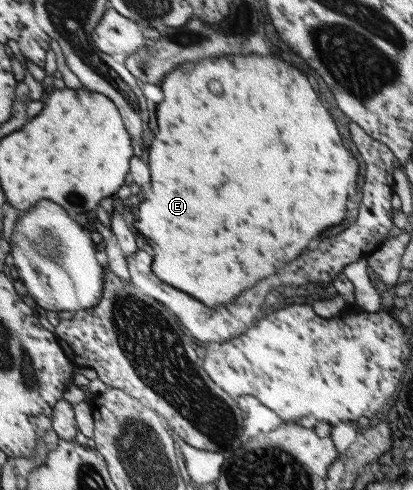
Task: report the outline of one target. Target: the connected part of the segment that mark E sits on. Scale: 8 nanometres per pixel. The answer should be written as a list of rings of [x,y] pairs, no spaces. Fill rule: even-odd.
[[[209,56],[209,58],[202,59],[198,66],[194,66],[192,62],[184,64],[184,74],[180,68],[174,70],[172,74],[169,72],[161,86],[164,90],[164,100],[162,104],[158,104],[158,110],[156,110],[158,134],[154,136],[154,142],[150,148],[152,190],[156,196],[147,195],[145,200],[136,206],[135,214],[138,220],[133,223],[133,228],[139,239],[144,239],[151,246],[151,250],[154,250],[151,269],[162,282],[194,296],[206,306],[230,304],[246,288],[256,286],[258,280],[274,274],[278,268],[296,260],[302,254],[302,250],[306,250],[308,244],[314,238],[318,238],[326,228],[336,226],[344,220],[348,188],[352,188],[355,180],[358,180],[358,162],[344,148],[330,112],[320,102],[318,94],[312,90],[308,78],[302,72],[298,72],[292,64],[284,62],[278,56],[266,56],[266,58],[264,56],[262,58],[260,56],[228,56],[228,58],[214,56],[210,58]],[[210,80],[222,86],[222,94],[210,92]]]

